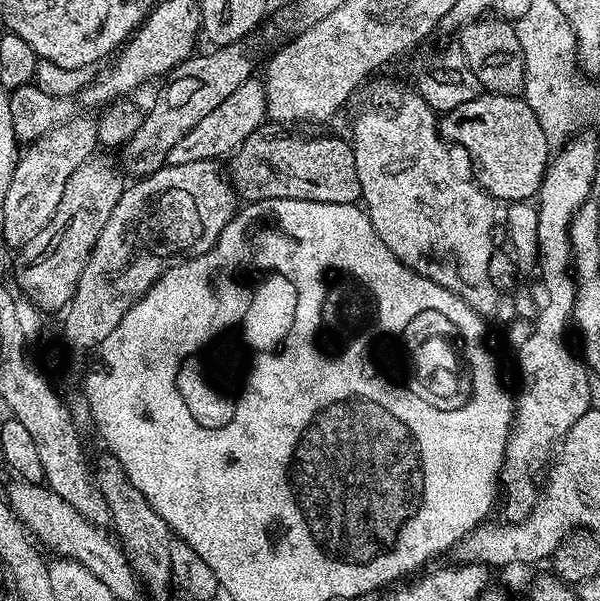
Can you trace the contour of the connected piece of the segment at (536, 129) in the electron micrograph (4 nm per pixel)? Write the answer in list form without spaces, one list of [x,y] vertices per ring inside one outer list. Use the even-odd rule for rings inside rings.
[[[482,93],[474,101],[458,105],[458,109],[443,112],[438,126],[445,144],[457,143],[468,151],[475,182],[493,200],[504,199],[505,204],[523,203],[539,192],[550,166],[550,148],[542,125],[538,125],[538,117],[534,117],[534,109],[530,109],[520,95]]]

